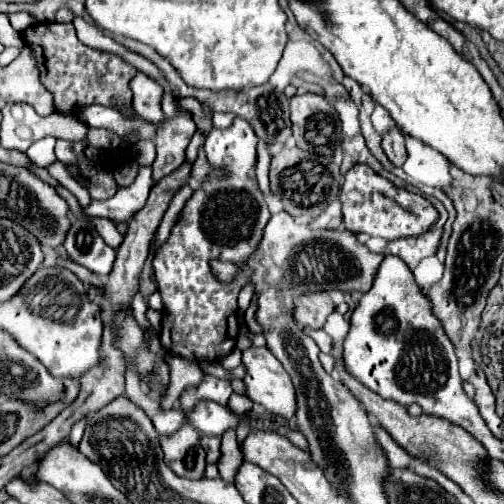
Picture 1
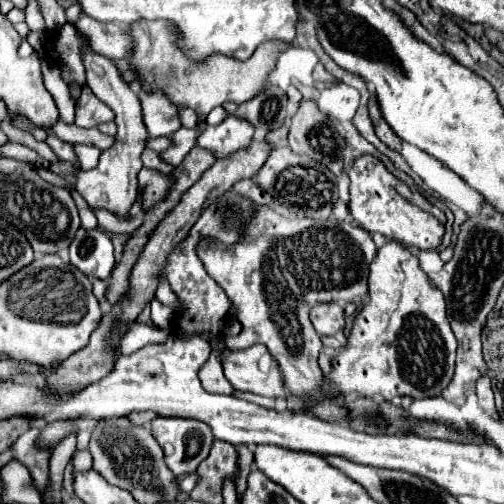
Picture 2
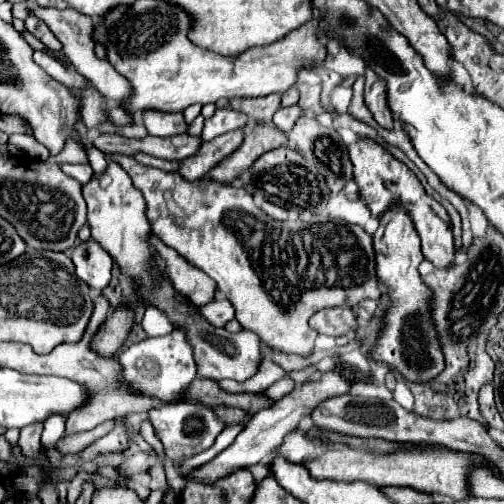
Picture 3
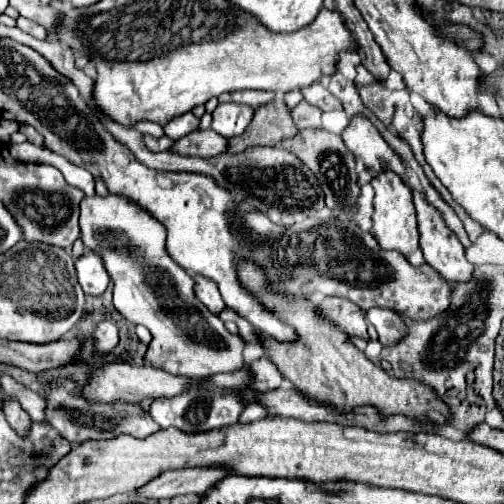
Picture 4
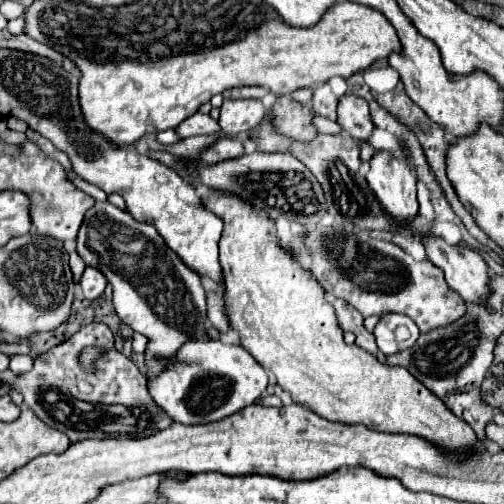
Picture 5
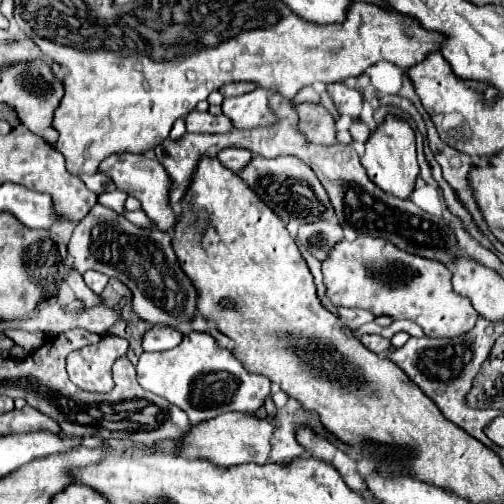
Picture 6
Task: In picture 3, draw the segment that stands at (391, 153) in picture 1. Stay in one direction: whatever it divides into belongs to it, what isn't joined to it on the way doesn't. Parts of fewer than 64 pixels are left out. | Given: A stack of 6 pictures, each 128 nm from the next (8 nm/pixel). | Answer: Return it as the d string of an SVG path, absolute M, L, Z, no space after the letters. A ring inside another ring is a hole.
M366 66L366 88L364 88L364 98L366 104L370 108L370 112L374 114L374 120L384 126L384 128L392 128L392 112L388 106L388 96L386 96L386 82L372 72L370 66Z

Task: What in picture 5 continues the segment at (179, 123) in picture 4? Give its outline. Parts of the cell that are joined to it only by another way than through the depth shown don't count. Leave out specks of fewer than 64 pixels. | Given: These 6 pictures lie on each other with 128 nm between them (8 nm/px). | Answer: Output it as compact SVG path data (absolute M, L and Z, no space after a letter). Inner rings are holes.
M196 112L188 120L184 120L180 126L176 126L176 132L180 138L188 138L196 134L216 134L220 132L220 124L212 120L208 114Z

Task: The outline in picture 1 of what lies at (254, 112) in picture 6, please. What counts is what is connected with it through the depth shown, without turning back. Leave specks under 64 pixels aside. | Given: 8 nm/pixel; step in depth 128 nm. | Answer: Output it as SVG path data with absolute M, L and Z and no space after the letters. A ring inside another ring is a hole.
M236 118L232 126L224 130L210 130L204 142L208 162L212 166L228 168L232 176L224 180L208 178L202 182L182 208L182 218L174 224L170 238L160 246L152 260L164 302L160 342L170 354L190 360L222 360L236 346L240 328L236 300L242 284L248 282L250 270L244 268L232 284L220 284L212 276L208 260L220 258L244 262L260 242L264 224L270 218L260 190L246 178L246 172L256 164L256 142L258 138L244 118Z

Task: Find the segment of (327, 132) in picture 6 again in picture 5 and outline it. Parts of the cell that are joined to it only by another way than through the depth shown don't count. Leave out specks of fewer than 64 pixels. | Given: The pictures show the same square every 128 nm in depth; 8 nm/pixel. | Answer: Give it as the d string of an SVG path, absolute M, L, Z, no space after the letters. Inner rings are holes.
M280 96L276 104L270 108L274 118L274 128L284 136L290 136L300 142L310 142L318 136L314 126L314 110L306 104L300 104L288 96Z

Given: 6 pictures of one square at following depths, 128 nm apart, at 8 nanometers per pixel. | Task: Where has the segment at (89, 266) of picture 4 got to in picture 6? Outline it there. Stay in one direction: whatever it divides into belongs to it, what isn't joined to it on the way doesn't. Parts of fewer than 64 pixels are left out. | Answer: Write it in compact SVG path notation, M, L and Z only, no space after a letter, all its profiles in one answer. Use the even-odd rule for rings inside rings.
M88 270L84 274L84 280L88 284L88 288L92 288L96 294L102 294L102 290L106 288L108 284L108 276L104 276L102 272L96 272L96 270Z

